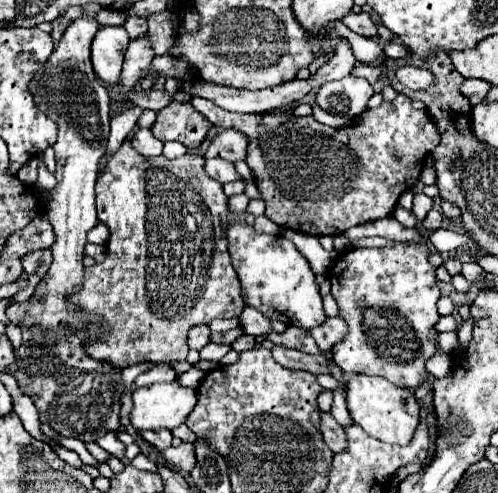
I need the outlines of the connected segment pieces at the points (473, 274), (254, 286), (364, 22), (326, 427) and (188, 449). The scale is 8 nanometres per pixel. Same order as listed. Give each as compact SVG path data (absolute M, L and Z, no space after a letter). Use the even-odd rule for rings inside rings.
M464 263L460 275L466 277L468 281L480 281L482 279L482 267L478 263Z
M242 221L228 229L228 251L242 285L246 305L260 309L268 319L282 321L286 327L294 325L308 331L326 321L314 271L306 265L306 257L294 249L292 241L280 235L260 235L254 227L248 227Z
M348 13L344 19L342 19L342 23L350 29L350 31L354 31L354 33L358 33L358 35L364 35L364 37L374 37L374 35L378 35L378 31L376 31L376 25L370 21L370 17L368 17L368 13Z
M322 413L322 437L332 453L342 453L346 449L346 431L336 423L336 419L328 413Z
M182 443L182 445L178 445L178 447L168 447L168 449L164 451L164 459L166 459L172 467L176 467L176 469L180 469L180 471L184 471L184 473L190 473L190 471L194 469L194 465L196 465L194 443Z

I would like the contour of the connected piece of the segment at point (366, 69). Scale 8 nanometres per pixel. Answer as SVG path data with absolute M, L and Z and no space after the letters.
M368 65L354 66L351 74L356 77L363 77L371 84L374 84L382 73L381 67L372 67Z

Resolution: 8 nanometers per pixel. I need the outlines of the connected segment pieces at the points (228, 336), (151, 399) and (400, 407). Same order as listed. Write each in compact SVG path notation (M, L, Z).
M232 329L232 331L226 331L226 333L218 333L218 331L212 331L210 333L210 341L212 343L218 343L218 345L232 345L240 335L244 335L242 329Z
M178 379L170 383L154 383L134 389L134 409L130 415L132 425L142 429L174 429L186 421L198 403L198 393L192 387L182 387Z
M354 375L346 385L346 405L350 417L356 425L360 425L370 437L380 439L384 443L408 445L414 437L414 429L418 427L420 405L410 389L402 389L382 377Z

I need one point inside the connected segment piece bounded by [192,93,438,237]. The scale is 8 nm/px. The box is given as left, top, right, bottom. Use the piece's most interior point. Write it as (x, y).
(314, 179)

